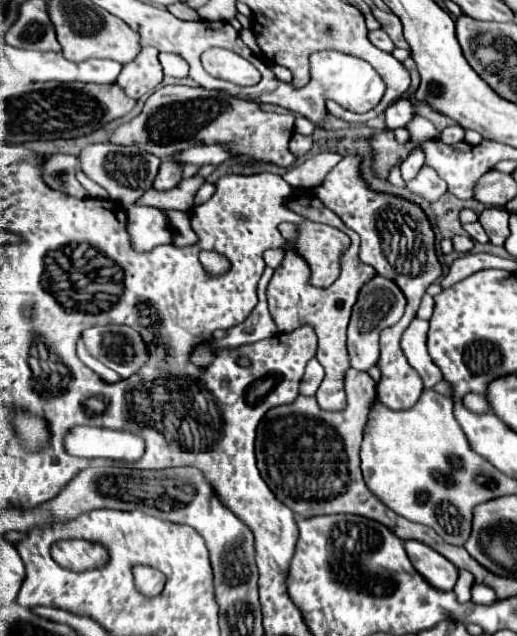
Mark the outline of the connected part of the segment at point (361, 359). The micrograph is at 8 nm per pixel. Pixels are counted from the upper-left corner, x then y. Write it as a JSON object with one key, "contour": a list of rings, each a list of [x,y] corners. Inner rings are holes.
{"contour":[[[373,276],[361,290],[359,290],[359,300],[353,306],[353,316],[349,322],[349,338],[347,338],[347,348],[351,356],[351,366],[357,370],[369,370],[377,358],[379,358],[379,332],[387,326],[393,324],[393,314],[403,314],[403,302],[399,304],[395,298],[403,298],[403,292],[393,284],[393,280],[383,278],[383,276]]]}

